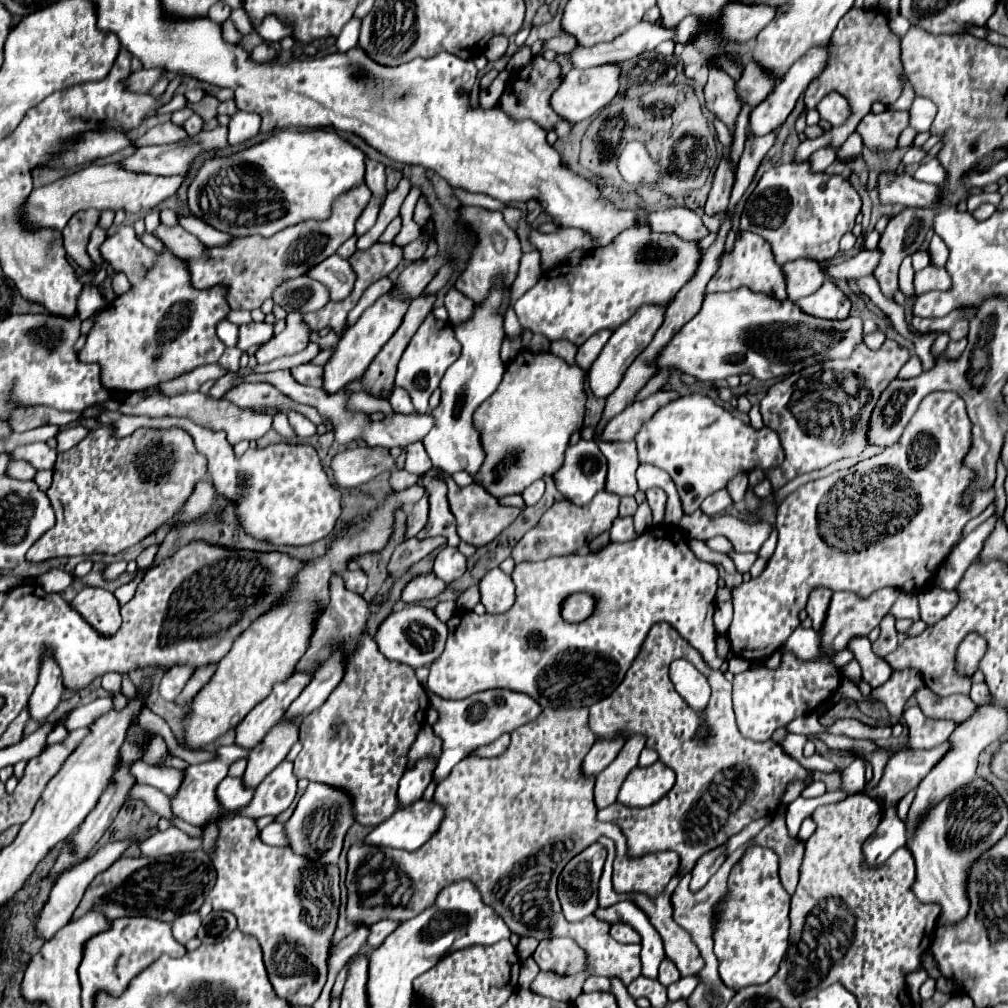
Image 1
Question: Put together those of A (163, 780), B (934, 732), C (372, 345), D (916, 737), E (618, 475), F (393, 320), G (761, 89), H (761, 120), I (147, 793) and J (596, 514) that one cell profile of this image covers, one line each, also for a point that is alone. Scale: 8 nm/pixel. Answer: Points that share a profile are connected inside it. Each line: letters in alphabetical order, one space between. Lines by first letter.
A
B D
C F
E
G
H
I
J

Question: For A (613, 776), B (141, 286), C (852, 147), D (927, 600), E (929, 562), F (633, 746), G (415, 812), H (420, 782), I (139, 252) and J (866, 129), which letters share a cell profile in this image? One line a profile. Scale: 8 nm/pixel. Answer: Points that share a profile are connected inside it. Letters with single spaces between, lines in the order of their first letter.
A F
B I
C
D
E
G
H
J

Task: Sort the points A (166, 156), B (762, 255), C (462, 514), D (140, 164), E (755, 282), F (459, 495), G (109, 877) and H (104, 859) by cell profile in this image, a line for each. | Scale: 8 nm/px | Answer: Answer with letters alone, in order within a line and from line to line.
A D
B E
C F
G
H

